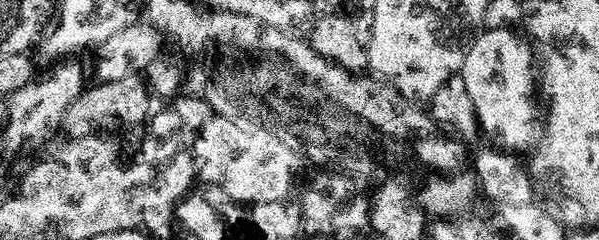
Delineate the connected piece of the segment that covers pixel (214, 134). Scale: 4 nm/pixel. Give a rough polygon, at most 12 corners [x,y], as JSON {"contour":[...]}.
{"contour":[[213,115],[195,133],[201,185],[242,206],[289,199],[298,153]]}

